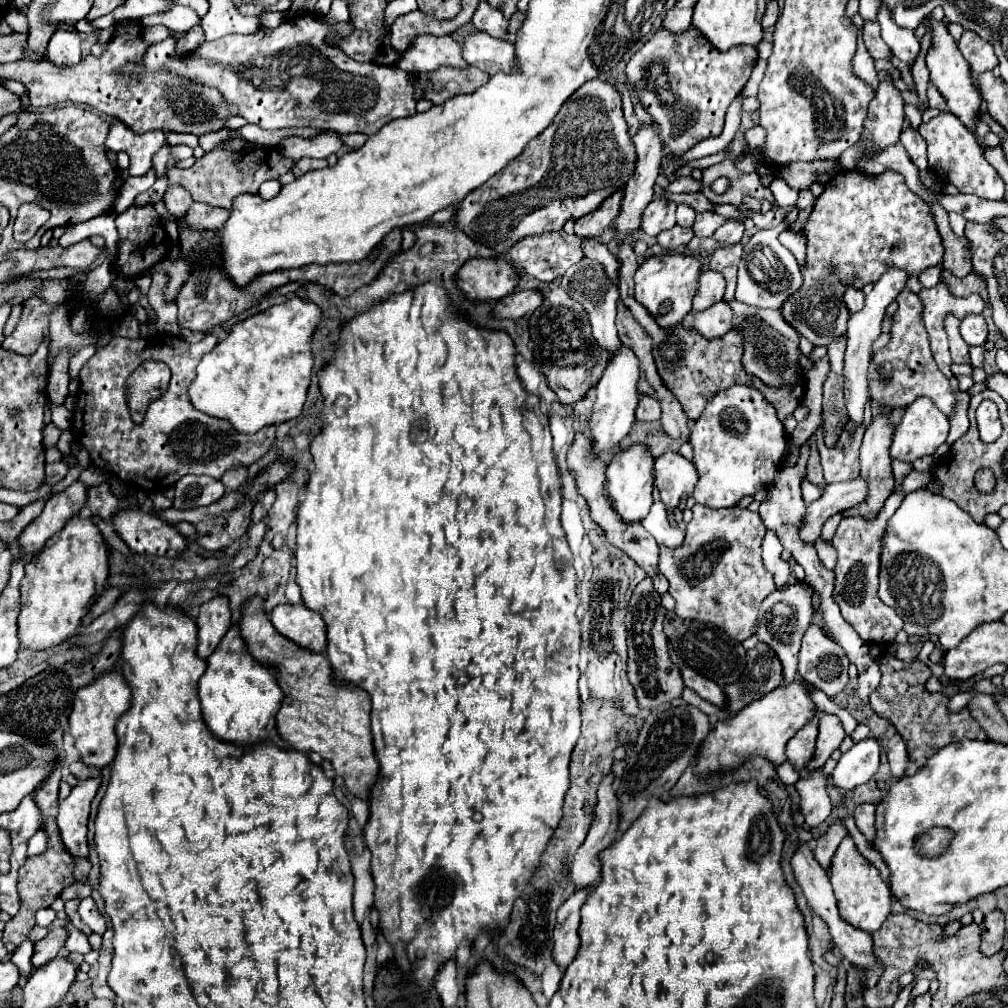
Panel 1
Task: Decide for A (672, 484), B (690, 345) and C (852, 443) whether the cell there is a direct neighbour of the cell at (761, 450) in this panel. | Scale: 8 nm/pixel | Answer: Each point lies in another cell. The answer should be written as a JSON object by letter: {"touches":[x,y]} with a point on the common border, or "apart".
{"A":{"touches":[698,477]},"B":{"touches":[751,387]},"C":"apart"}

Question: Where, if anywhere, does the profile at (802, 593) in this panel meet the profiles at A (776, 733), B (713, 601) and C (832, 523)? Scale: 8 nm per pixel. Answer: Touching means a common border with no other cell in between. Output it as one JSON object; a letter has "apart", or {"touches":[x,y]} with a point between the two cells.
{"A":{"touches":[791,680]},"B":{"touches":[759,608]},"C":"apart"}

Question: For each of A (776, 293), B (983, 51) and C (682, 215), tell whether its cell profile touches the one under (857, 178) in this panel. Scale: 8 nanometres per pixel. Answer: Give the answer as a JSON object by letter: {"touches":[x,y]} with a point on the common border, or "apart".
{"A":{"touches":[796,291]},"B":"apart","C":"apart"}

